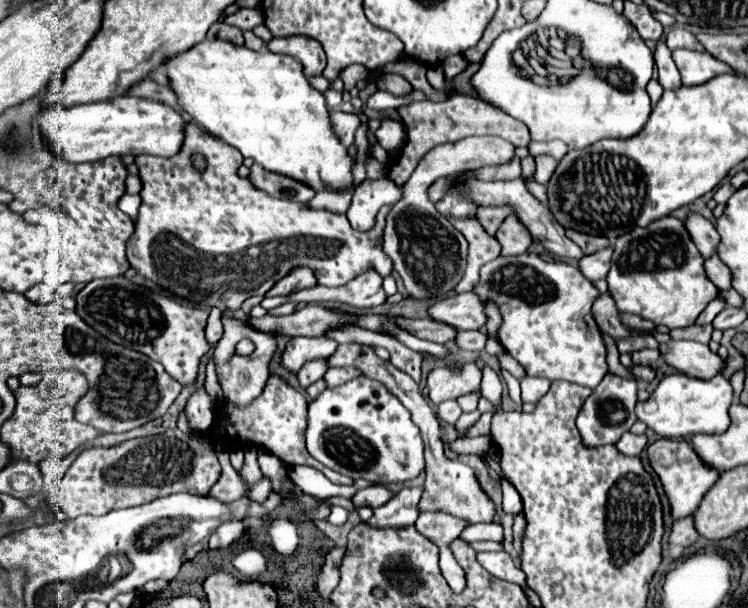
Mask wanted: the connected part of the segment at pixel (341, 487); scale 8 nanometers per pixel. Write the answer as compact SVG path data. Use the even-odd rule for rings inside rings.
M296 466L290 468L290 478L306 492L318 498L328 498L328 496L344 496L344 498L352 498L358 490L372 485L371 482L362 478L355 480L353 484L332 484L320 470L312 468L312 466Z

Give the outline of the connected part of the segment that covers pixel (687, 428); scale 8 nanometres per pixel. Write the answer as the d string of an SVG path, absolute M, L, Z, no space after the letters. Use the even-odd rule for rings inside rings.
M670 374L660 380L646 402L636 404L636 416L650 430L664 438L690 438L694 434L722 434L730 426L728 408L732 404L732 386L718 374L712 380L698 380L686 374Z

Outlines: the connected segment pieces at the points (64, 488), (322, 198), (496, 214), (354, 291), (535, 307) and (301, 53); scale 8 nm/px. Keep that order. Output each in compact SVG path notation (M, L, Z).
M176 428L158 436L132 438L110 448L84 448L66 470L56 490L44 494L44 502L64 512L68 520L82 514L104 516L112 510L140 506L174 492L206 494L218 478L220 464L212 440L194 438Z
M322 190L308 202L308 208L324 208L328 212L342 214L342 212L348 210L350 198L352 198L352 190L346 190L346 192L326 192L326 190Z
M478 208L476 210L476 218L480 220L480 224L486 228L486 232L490 236L496 234L498 226L502 224L502 220L510 214L510 208Z
M368 270L338 288L314 286L308 290L292 292L292 296L265 296L260 305L270 310L286 302L296 302L300 306L308 302L340 302L352 308L374 308L386 302L386 292L382 290L382 278L376 276L374 270Z
M532 252L520 256L498 256L480 268L480 284L474 292L482 300L492 298L500 304L504 318L498 332L500 342L526 368L528 376L566 380L596 388L608 372L608 350L592 316L592 304L600 292L576 266L546 262Z
M288 36L288 38L272 38L266 46L274 54L290 54L300 60L304 66L306 78L318 76L326 68L326 54L322 44L308 36Z

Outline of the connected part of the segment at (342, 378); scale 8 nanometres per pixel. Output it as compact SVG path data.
M328 368L328 372L324 374L324 380L326 380L328 388L334 388L334 386L346 384L348 380L358 378L358 376L360 376L360 370L356 370L356 368Z

